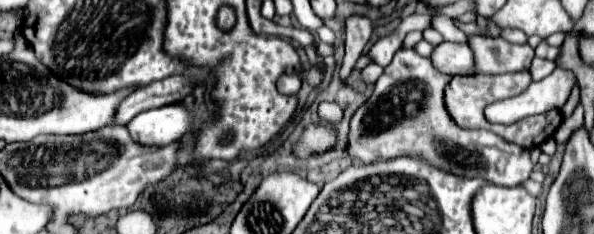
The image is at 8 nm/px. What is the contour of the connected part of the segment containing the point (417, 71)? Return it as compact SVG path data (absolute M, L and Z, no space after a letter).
M402 46L378 78L374 94L362 104L350 122L348 154L362 164L398 156L420 156L440 170L484 178L496 186L518 186L534 170L530 150L508 144L488 130L458 130L442 106L442 90L452 76L434 68L430 58L420 56L414 48Z

